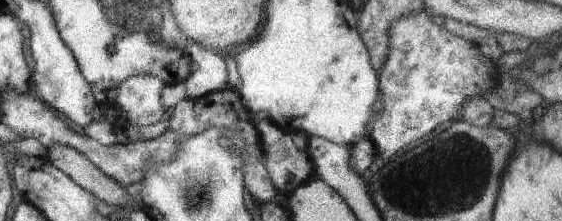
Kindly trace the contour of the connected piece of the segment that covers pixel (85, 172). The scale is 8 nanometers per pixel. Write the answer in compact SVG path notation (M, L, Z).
M53 144L48 149L47 159L105 205L133 205L125 187L107 177L79 150L65 144Z

